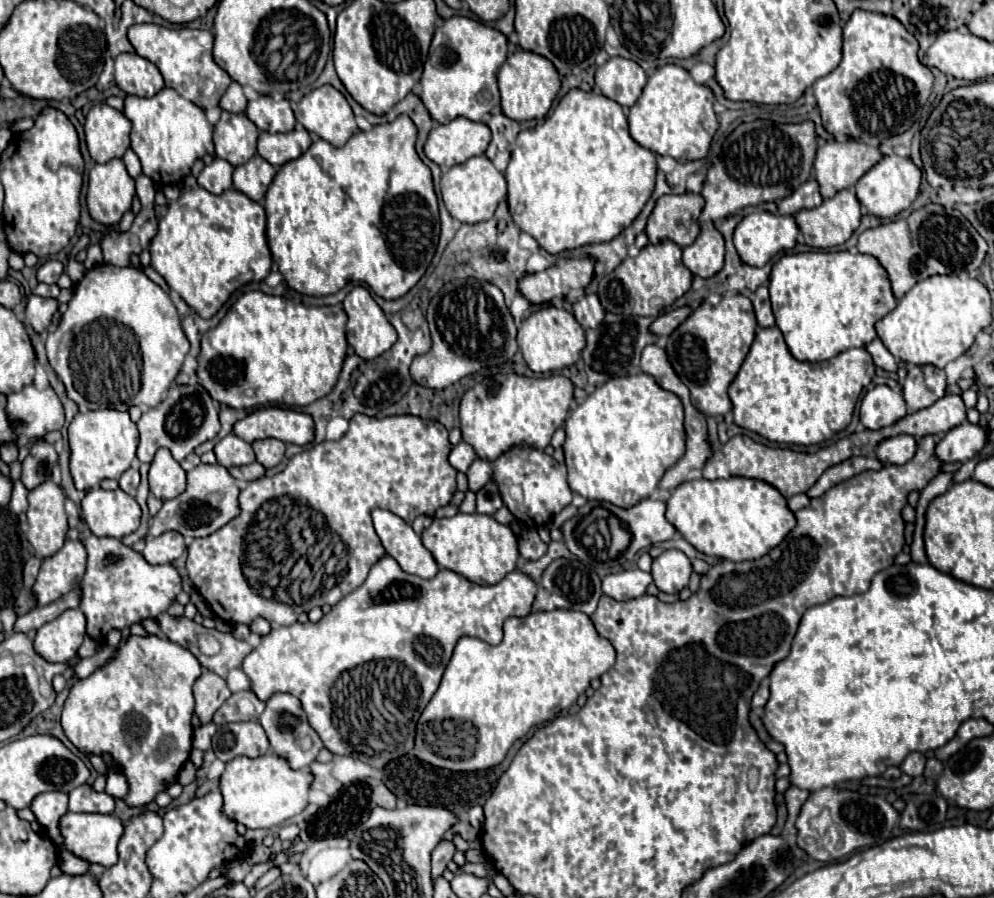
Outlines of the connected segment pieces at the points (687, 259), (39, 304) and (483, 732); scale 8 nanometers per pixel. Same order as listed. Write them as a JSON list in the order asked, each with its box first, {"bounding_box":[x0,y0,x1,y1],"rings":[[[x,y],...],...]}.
[{"bounding_box":[683,226,723,278],"rings":[[[703,226],[697,240],[683,248],[683,264],[701,278],[711,278],[717,274],[723,268],[723,256],[723,236],[711,226]]]},{"bounding_box":[25,296,59,332],"rings":[[[29,296],[27,310],[25,310],[25,322],[35,332],[45,332],[45,326],[51,324],[53,312],[57,312],[59,302],[55,298],[41,298],[41,296]]]},{"bounding_box":[415,610,615,772],"rings":[[[575,610],[531,612],[523,618],[507,618],[503,640],[497,646],[471,636],[463,636],[443,672],[443,680],[421,712],[415,730],[415,756],[431,766],[455,772],[485,770],[501,764],[515,740],[523,738],[533,726],[539,726],[555,716],[555,710],[569,708],[583,694],[593,678],[599,678],[615,664],[615,648],[601,638],[587,614]]]}]

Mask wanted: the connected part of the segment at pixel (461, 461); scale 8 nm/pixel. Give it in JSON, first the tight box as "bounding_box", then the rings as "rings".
{"bounding_box":[449,442,477,472],"rings":[[[459,442],[459,444],[451,450],[449,462],[451,462],[451,466],[453,466],[455,470],[465,472],[465,470],[471,466],[471,462],[473,462],[475,458],[477,458],[477,456],[475,456],[473,448],[471,448],[469,444],[465,444],[465,442]]]}

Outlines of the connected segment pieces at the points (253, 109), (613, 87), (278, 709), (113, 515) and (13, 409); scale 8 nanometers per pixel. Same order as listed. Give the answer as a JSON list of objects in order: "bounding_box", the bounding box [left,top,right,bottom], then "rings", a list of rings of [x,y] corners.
[{"bounding_box":[245,96,295,132],"rings":[[[259,96],[251,100],[245,114],[265,132],[289,132],[295,126],[295,116],[289,100],[273,100],[271,96]]]},{"bounding_box":[595,56,645,106],"rings":[[[619,56],[607,60],[595,72],[595,84],[599,90],[621,106],[633,106],[641,96],[645,82],[645,70],[637,62]]]},{"bounding_box":[259,694,323,770],"rings":[[[275,694],[275,696],[271,696],[271,700],[267,700],[267,706],[265,706],[263,714],[259,716],[259,724],[263,726],[275,754],[287,758],[289,766],[293,770],[309,766],[317,758],[319,750],[323,748],[323,742],[317,736],[317,732],[309,726],[307,716],[305,716],[299,700],[295,700],[295,696],[291,696],[291,694]]]},{"bounding_box":[81,488,141,538],"rings":[[[91,488],[81,500],[81,514],[95,536],[123,538],[139,528],[141,508],[137,500],[121,488]]]},{"bounding_box":[7,384,65,446],"rings":[[[33,384],[7,396],[7,412],[15,422],[25,422],[25,426],[15,428],[17,446],[41,440],[47,432],[59,430],[65,422],[63,406],[53,388],[39,392]]]}]

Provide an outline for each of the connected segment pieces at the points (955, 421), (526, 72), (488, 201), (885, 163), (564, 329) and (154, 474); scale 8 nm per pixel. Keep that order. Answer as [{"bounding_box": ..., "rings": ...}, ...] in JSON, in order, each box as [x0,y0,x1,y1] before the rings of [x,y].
[{"bounding_box":[885,394,965,438],"rings":[[[945,394],[939,398],[933,406],[923,408],[919,412],[907,414],[899,422],[885,428],[885,438],[909,434],[915,438],[921,438],[925,434],[945,434],[951,428],[965,422],[965,404],[959,394]]]},{"bounding_box":[499,50,561,122],"rings":[[[515,50],[499,70],[499,92],[501,92],[501,108],[503,114],[521,122],[545,118],[557,92],[561,88],[559,74],[551,60],[527,50]]]},{"bounding_box":[441,156,507,224],"rings":[[[473,156],[463,164],[449,168],[441,178],[441,198],[453,218],[465,224],[477,224],[489,220],[495,214],[497,204],[505,198],[507,184],[505,176],[493,166],[487,156]]]},{"bounding_box":[855,154,921,218],"rings":[[[891,154],[891,156],[883,156],[869,172],[865,172],[857,180],[855,192],[861,206],[865,206],[869,214],[877,218],[895,218],[899,212],[907,210],[911,202],[917,198],[919,184],[921,184],[921,170],[909,158]]]},{"bounding_box":[517,306,585,374],"rings":[[[555,306],[541,308],[533,312],[527,320],[523,320],[517,332],[517,340],[527,366],[537,374],[573,366],[581,356],[581,350],[585,348],[585,332],[581,324],[575,320],[571,312],[559,310]]]},{"bounding_box":[149,448,185,500],"rings":[[[159,448],[151,462],[149,488],[159,500],[171,500],[185,490],[185,470],[167,448]]]}]

